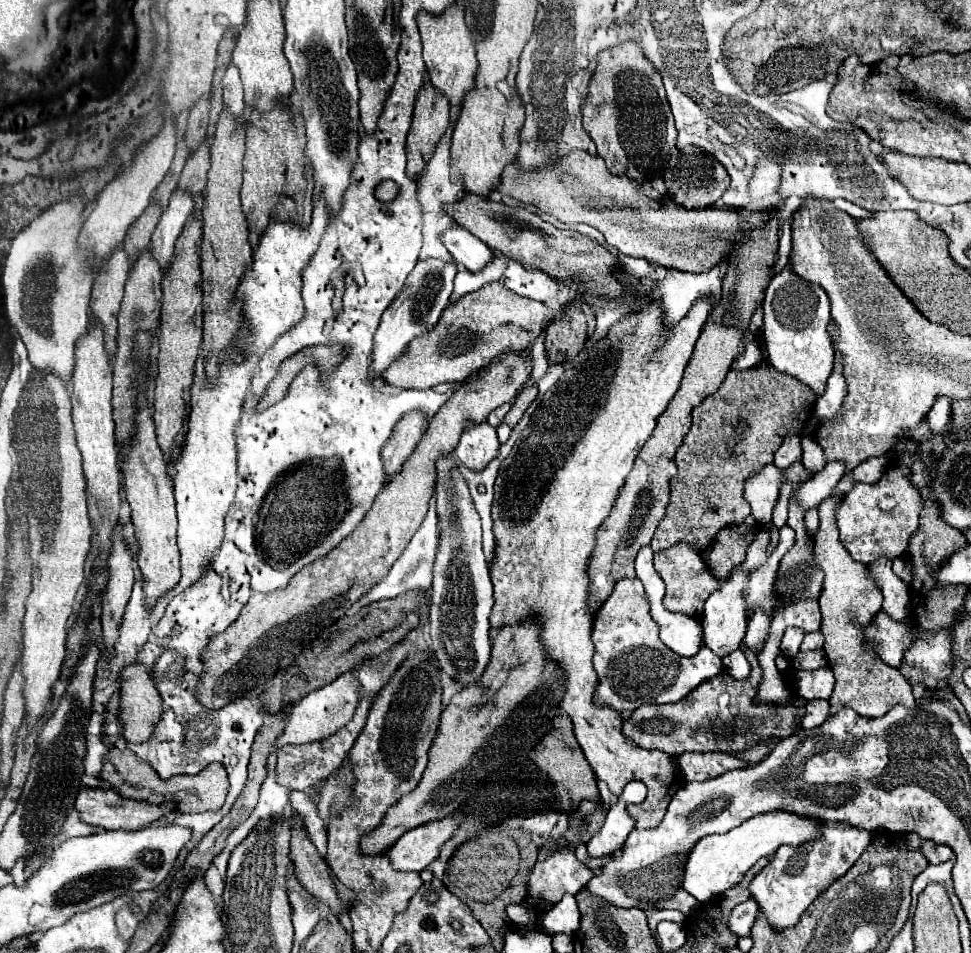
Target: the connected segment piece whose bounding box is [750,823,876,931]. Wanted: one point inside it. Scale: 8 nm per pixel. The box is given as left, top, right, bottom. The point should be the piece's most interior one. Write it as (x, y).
(784, 889)

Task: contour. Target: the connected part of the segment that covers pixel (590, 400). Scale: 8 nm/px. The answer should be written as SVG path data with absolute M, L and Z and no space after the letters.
M706 299L696 301L690 313L678 323L674 335L660 345L658 339L662 335L662 309L660 303L654 301L650 305L644 305L638 313L626 315L618 325L610 329L606 339L584 349L580 357L576 357L574 367L570 367L562 375L562 379L542 397L542 403L534 411L530 425L522 431L510 455L504 459L494 485L492 519L498 547L490 569L494 585L494 607L490 615L490 625L492 629L500 629L508 623L522 621L528 613L538 613L546 653L558 663L564 663L564 671L568 675L568 687L560 705L570 715L576 729L574 733L578 745L582 747L596 777L600 781L606 781L608 789L616 797L622 795L626 783L636 779L648 787L648 797L642 805L626 807L628 815L636 821L636 829L648 829L662 823L672 795L676 795L678 787L682 787L682 775L676 757L662 751L642 749L632 739L626 739L626 735L622 735L622 717L618 715L618 711L614 711L612 707L598 707L592 701L598 685L598 675L592 667L594 643L590 643L592 617L586 607L586 559L594 549L596 529L608 517L616 493L622 487L626 475L630 473L638 451L652 435L658 415L666 411L670 399L680 385L694 343L700 337L702 325L708 319L708 311L710 303Z

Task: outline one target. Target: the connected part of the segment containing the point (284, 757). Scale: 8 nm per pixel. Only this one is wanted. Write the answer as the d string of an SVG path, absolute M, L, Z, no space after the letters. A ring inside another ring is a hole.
M364 697L354 713L354 717L350 719L350 723L342 729L338 729L334 735L322 739L322 741L314 741L314 743L306 743L306 745L286 745L280 753L278 753L278 781L290 789L300 789L306 791L310 787L314 787L316 783L320 783L322 779L326 779L328 775L332 775L346 759L346 753L350 753L356 737L360 735L362 727L366 725L366 717L368 717L368 709L370 709L370 701L368 697Z

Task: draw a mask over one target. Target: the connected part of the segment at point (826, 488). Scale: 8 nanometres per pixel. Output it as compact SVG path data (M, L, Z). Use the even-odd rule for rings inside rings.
M828 463L820 473L816 473L810 481L796 485L792 496L796 497L799 504L805 509L817 507L822 501L830 497L836 485L844 475L842 463Z

